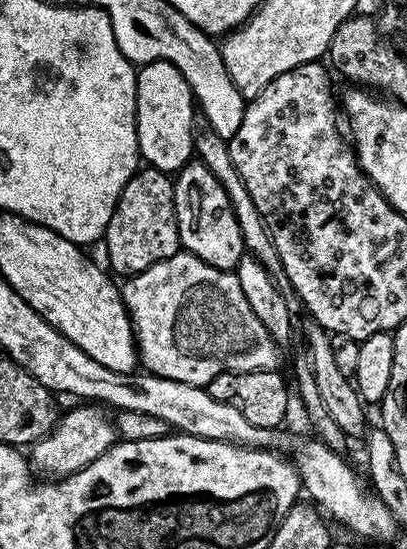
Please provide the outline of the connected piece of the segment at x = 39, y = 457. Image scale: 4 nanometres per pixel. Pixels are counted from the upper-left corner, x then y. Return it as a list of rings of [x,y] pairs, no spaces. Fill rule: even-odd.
[[[79,404],[76,410],[62,415],[56,427],[39,442],[30,447],[29,461],[43,476],[66,476],[87,467],[95,458],[100,458],[108,448],[115,445],[117,431],[114,421],[102,414],[95,404]],[[100,410],[100,411],[99,411]],[[40,470],[40,471],[39,471]],[[43,473],[43,474],[41,474]]]

